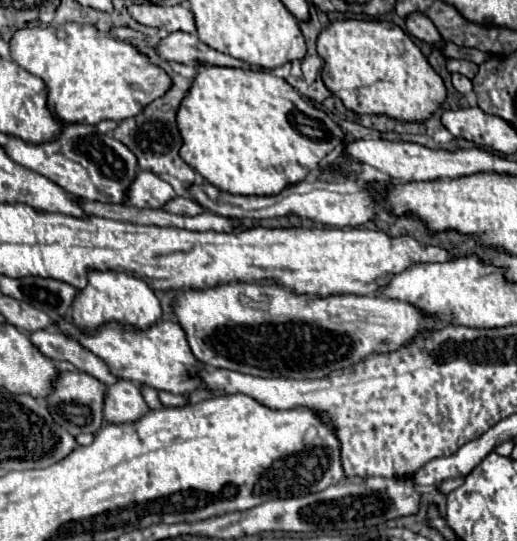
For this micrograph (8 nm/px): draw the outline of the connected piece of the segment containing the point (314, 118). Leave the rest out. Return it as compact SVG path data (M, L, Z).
M198 65L192 87L186 91L176 113L182 137L180 157L218 189L234 195L270 195L286 185L302 181L310 169L318 169L326 153L342 143L342 129L320 109L310 107L298 91L284 79L264 71Z

